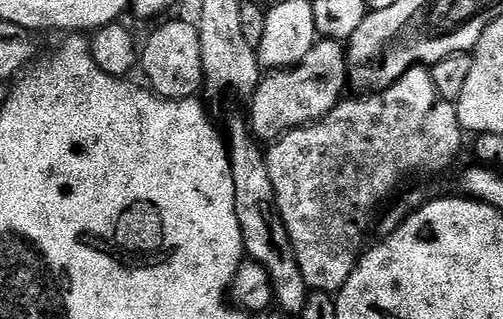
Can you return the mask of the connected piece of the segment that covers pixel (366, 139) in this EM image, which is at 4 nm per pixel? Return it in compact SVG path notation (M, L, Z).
M427 66L412 67L384 91L352 98L356 99L349 103L341 101L317 123L287 131L266 151L278 219L283 230L284 227L288 230L287 242L292 244L298 269L312 291L339 292L360 261L369 242L368 230L375 225L380 206L399 189L400 182L411 175L442 174L460 151L462 128L456 104L443 99L438 89L434 89L432 73Z

